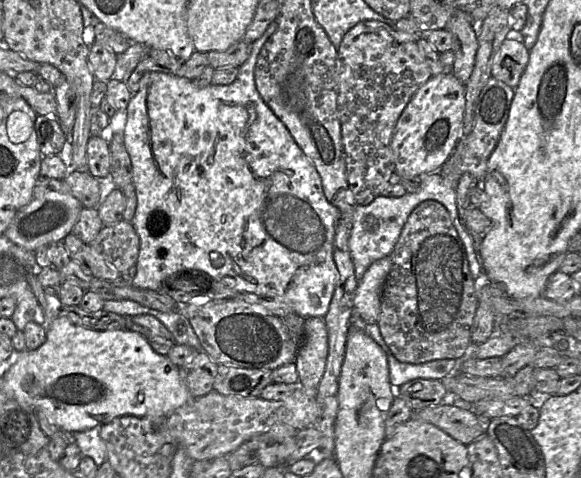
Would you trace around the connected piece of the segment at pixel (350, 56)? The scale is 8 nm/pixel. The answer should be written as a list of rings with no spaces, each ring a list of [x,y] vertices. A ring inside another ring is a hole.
[[[375,20],[359,22],[350,29],[337,48],[337,58],[337,108],[341,123],[346,178],[355,204],[368,205],[390,182],[399,182],[394,172],[395,161],[391,148],[394,128],[411,97],[432,77],[432,72],[417,43],[412,41],[410,36]]]

